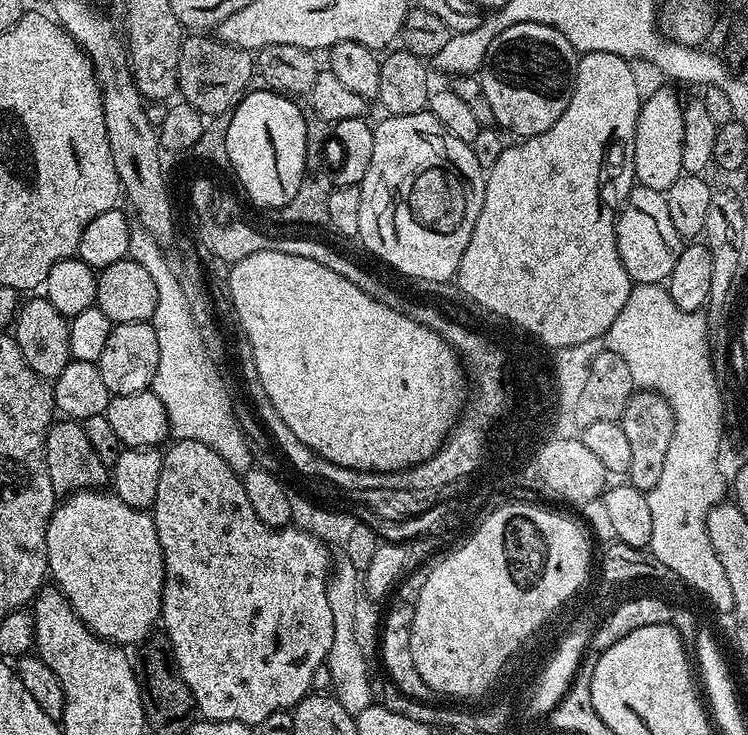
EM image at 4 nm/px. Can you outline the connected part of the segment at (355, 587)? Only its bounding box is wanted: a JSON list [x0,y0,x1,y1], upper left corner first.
[326,559,374,715]

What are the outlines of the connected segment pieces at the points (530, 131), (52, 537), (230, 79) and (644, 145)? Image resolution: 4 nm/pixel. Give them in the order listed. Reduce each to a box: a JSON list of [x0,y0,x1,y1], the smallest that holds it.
[[478,22,577,138],[46,490,164,646],[178,34,254,118],[634,88,684,193]]

